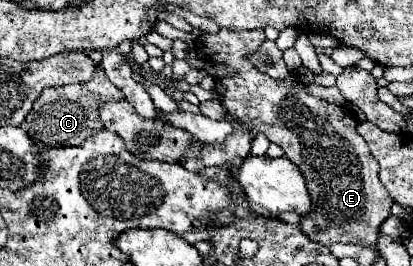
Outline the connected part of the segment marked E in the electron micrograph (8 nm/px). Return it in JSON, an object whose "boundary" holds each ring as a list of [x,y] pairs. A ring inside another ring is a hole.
{"boundary":[[[219,30],[217,34],[201,32],[199,40],[201,40],[199,50],[203,52],[203,56],[207,56],[213,64],[223,64],[233,70],[231,76],[221,78],[221,84],[225,86],[225,94],[221,102],[227,108],[229,116],[233,120],[247,122],[251,130],[261,132],[269,138],[269,142],[279,144],[285,156],[293,164],[297,164],[299,170],[303,172],[311,200],[313,200],[313,208],[305,218],[301,218],[301,230],[313,242],[323,246],[329,246],[333,242],[343,242],[343,244],[353,242],[359,246],[375,246],[379,226],[389,216],[393,200],[377,176],[379,166],[371,158],[367,142],[357,134],[357,120],[353,118],[353,114],[345,112],[345,108],[341,106],[335,106],[335,104],[329,104],[327,100],[311,96],[307,88],[295,78],[287,78],[281,82],[281,80],[273,80],[269,74],[261,74],[249,60],[249,54],[255,54],[257,48],[263,44],[265,40],[263,30],[239,30],[239,32]]]}

